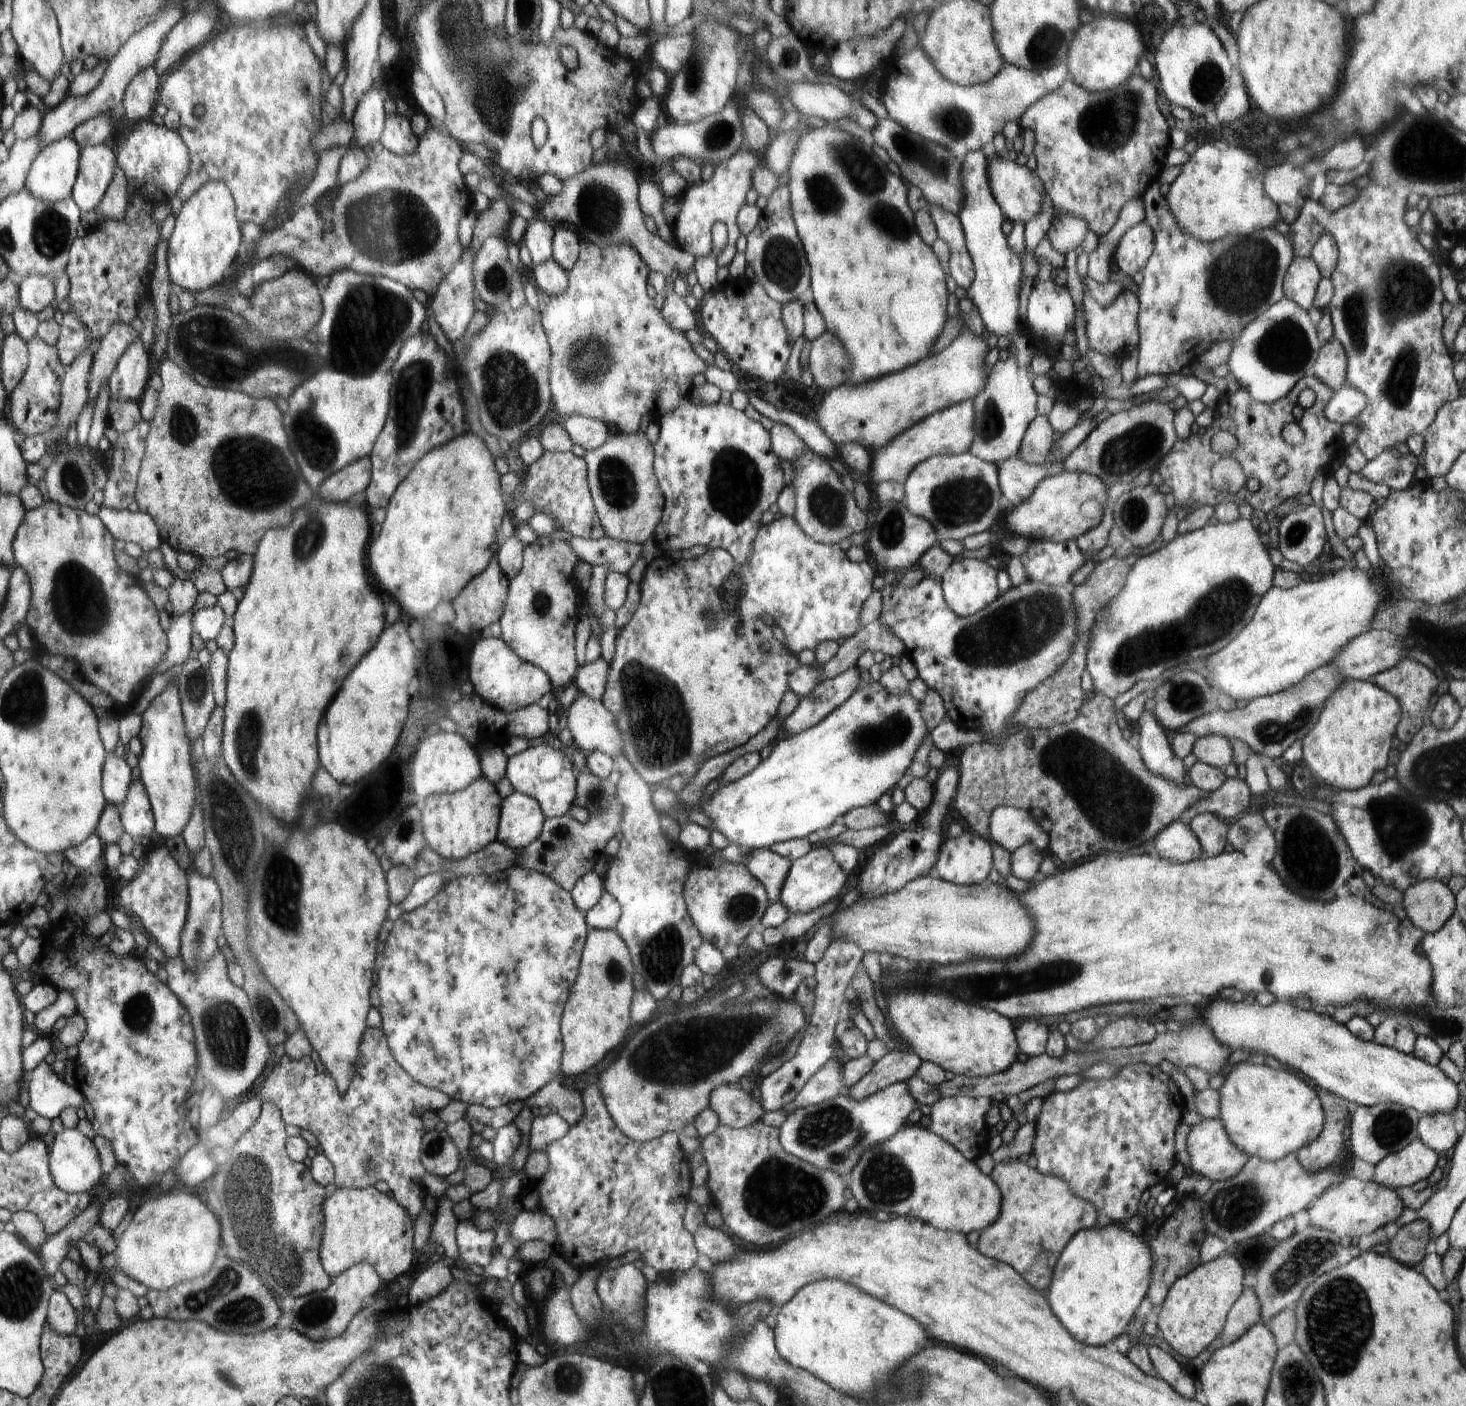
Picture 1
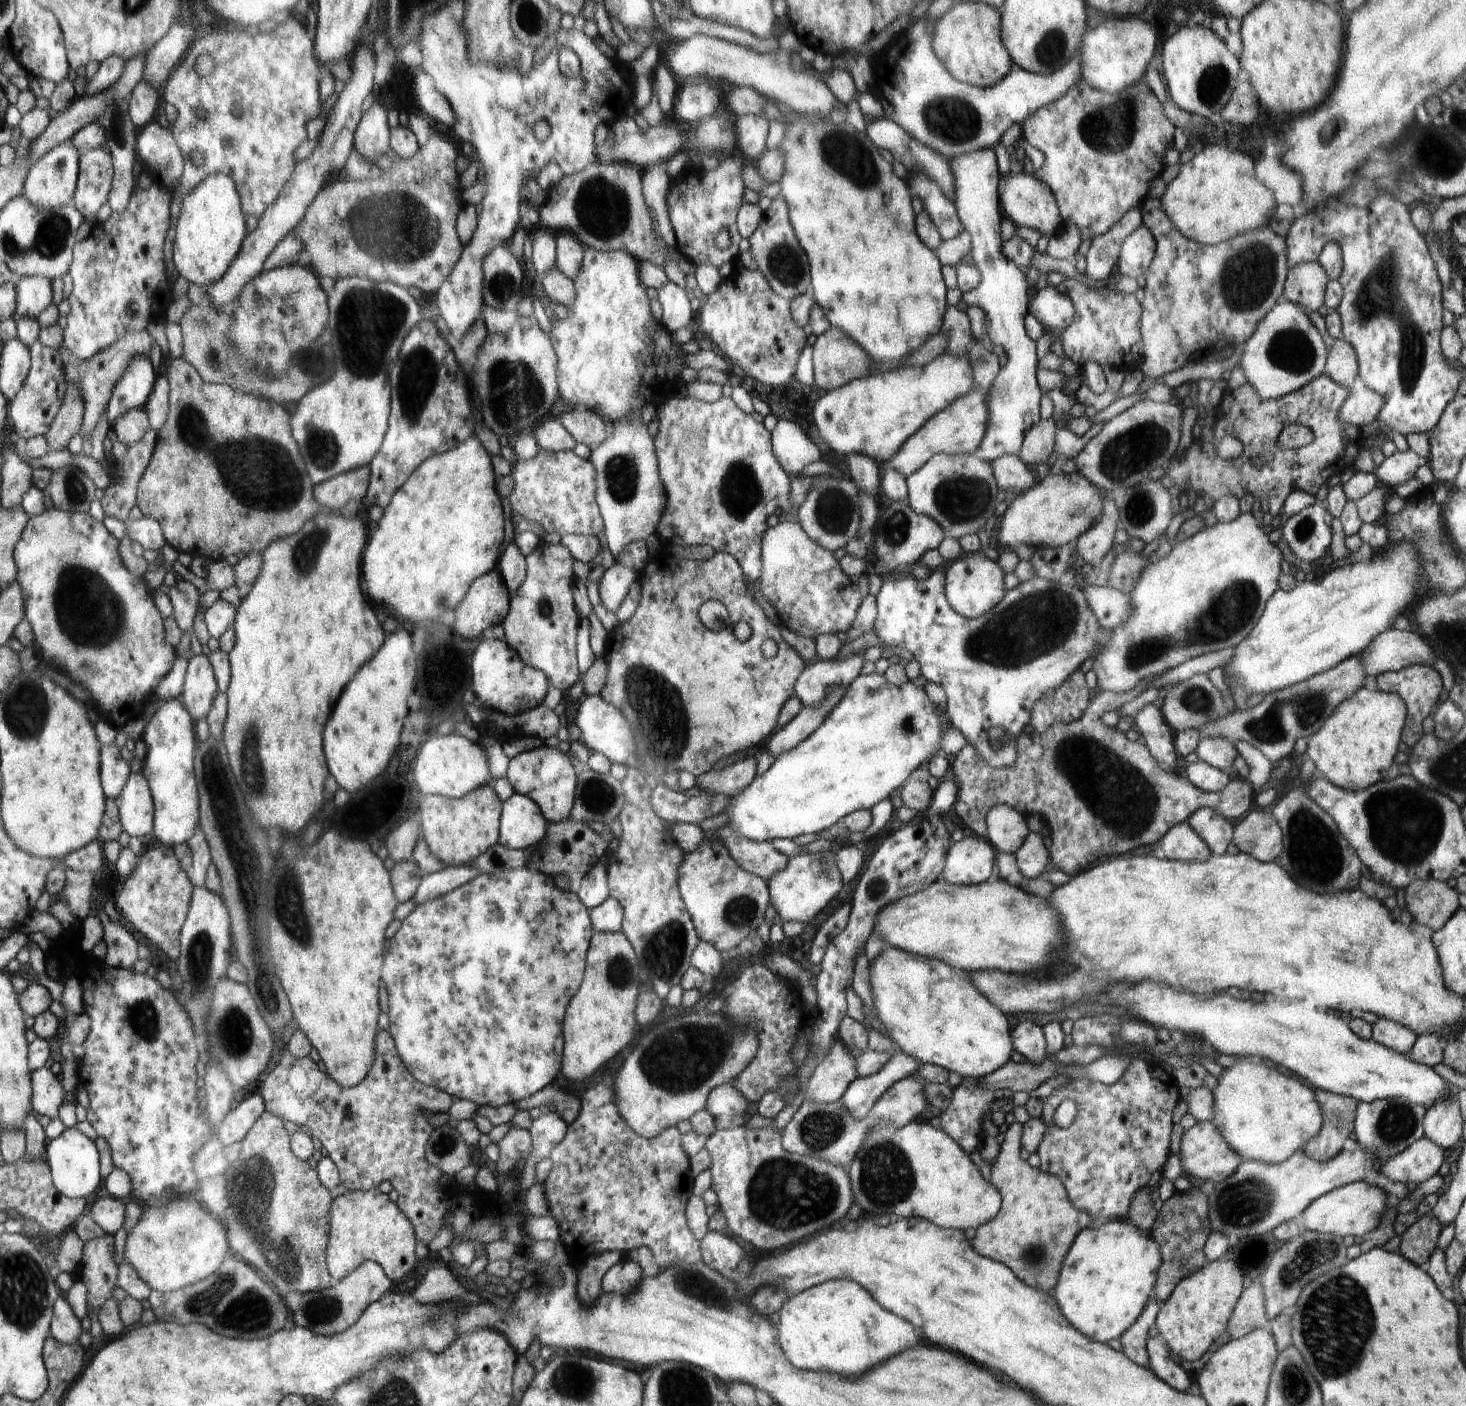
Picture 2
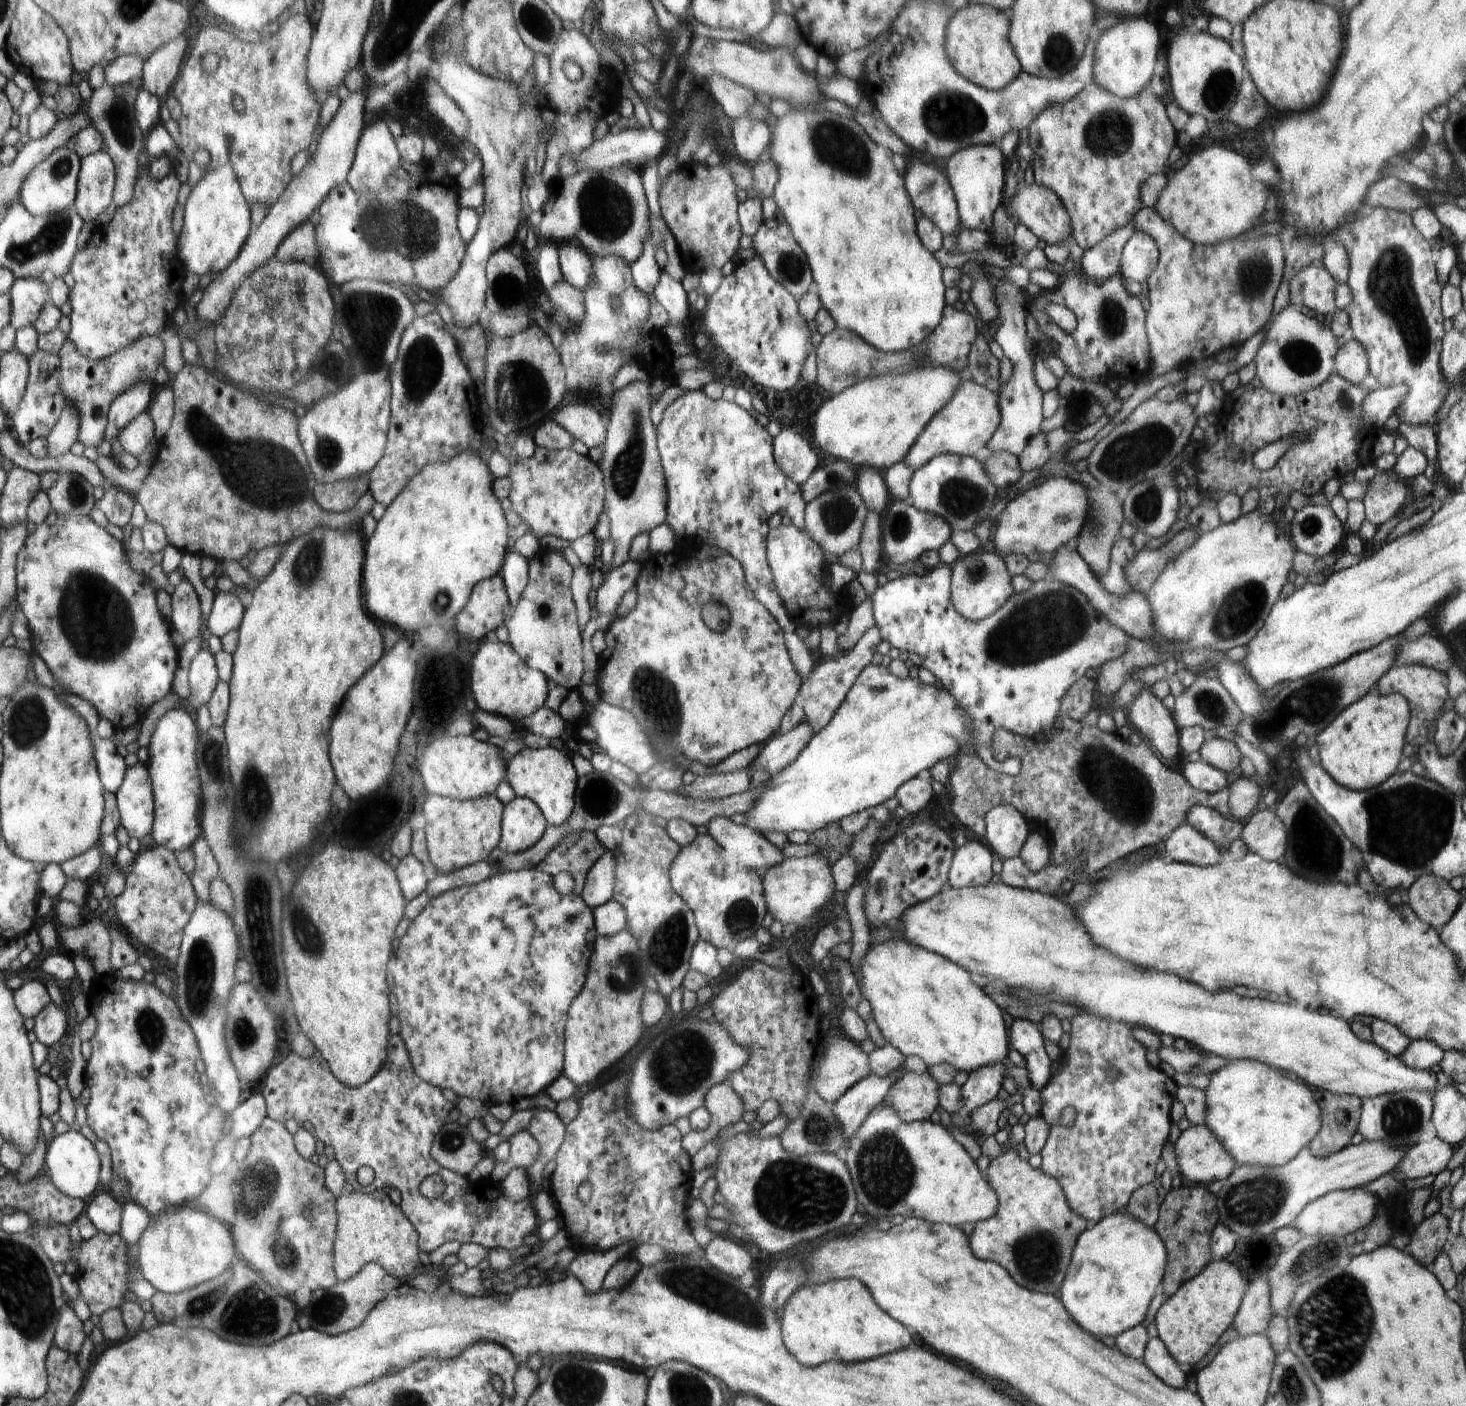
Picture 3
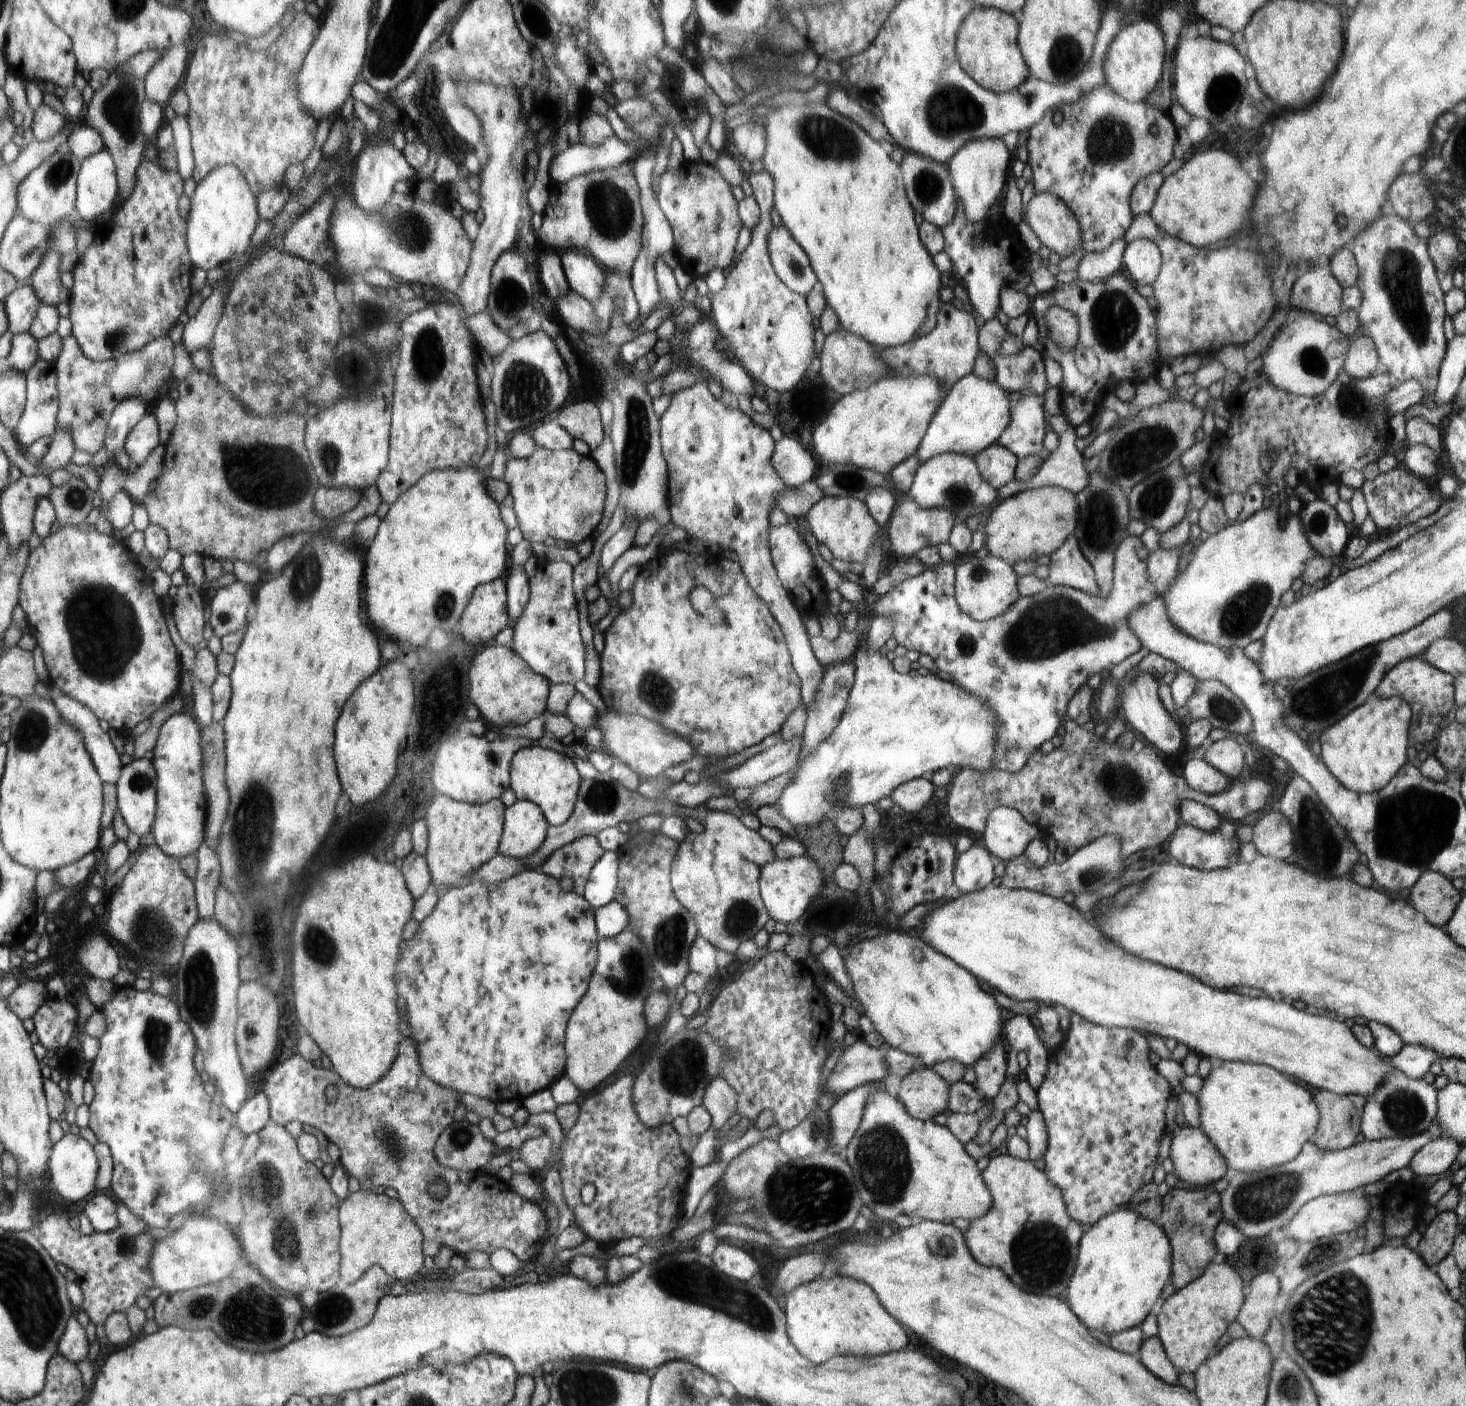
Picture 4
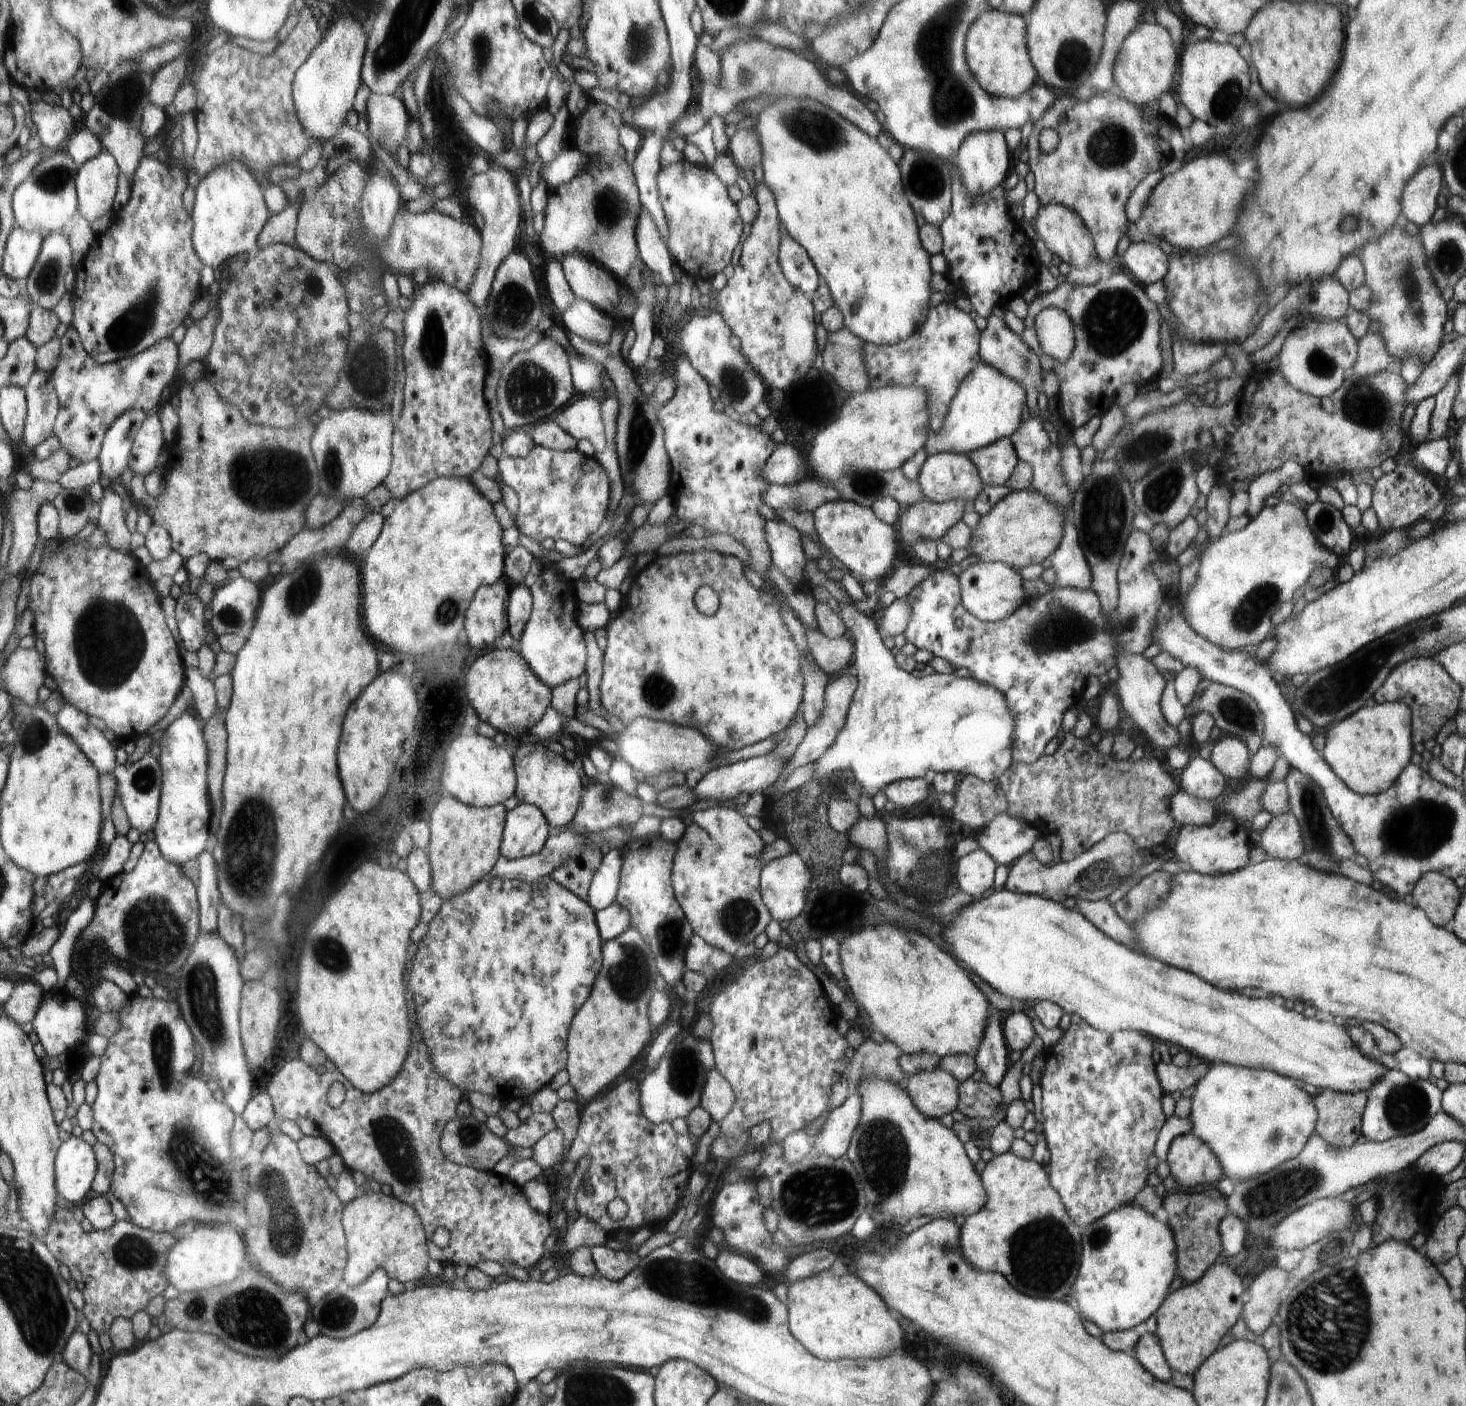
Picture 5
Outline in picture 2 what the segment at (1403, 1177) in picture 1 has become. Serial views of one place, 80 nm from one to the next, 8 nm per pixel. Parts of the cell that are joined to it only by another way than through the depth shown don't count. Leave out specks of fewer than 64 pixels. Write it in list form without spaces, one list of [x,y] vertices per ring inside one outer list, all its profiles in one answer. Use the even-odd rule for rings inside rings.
[[[1422,1138],[1397,1155],[1382,1160],[1378,1170],[1394,1182],[1402,1182],[1405,1185],[1408,1182],[1420,1184],[1438,1174],[1444,1162],[1444,1151],[1432,1140]]]

